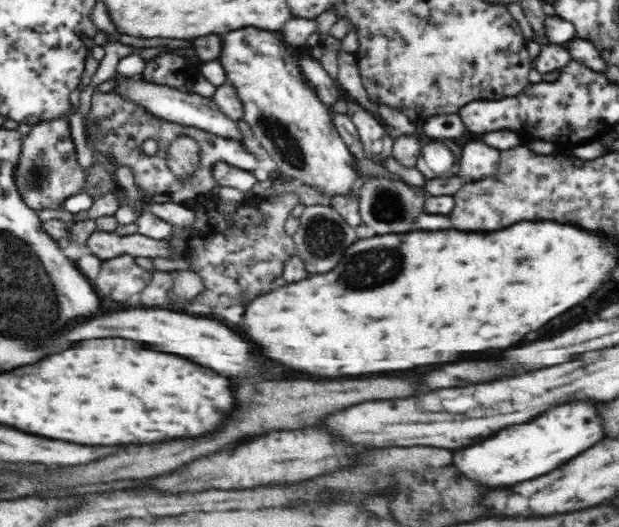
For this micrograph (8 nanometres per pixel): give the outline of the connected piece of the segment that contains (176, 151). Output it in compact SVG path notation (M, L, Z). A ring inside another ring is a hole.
M183 136L171 141L167 151L167 166L177 178L184 180L190 176L198 168L199 162L200 147L194 139Z

